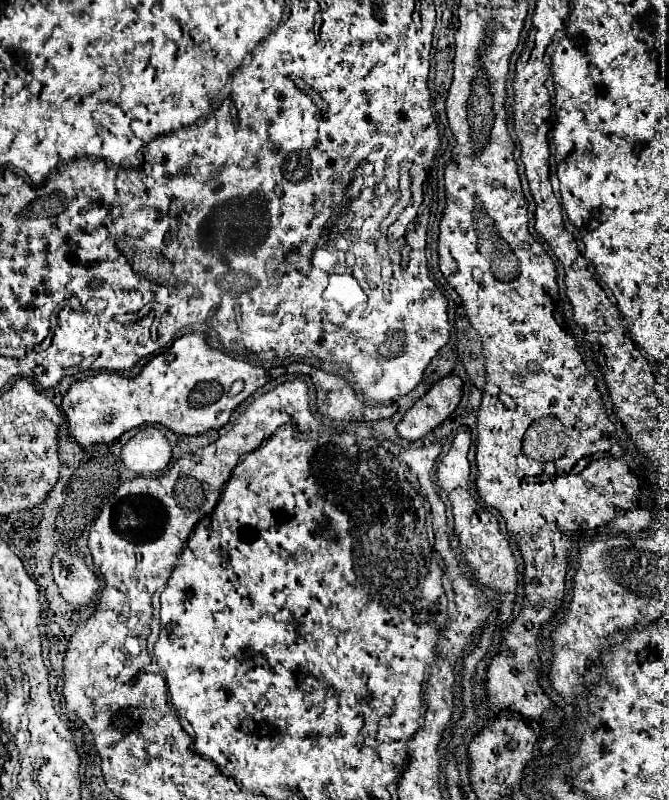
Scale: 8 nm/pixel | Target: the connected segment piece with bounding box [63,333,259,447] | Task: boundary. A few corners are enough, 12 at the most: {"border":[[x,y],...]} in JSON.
{"border":[[205,333],[133,379],[101,373],[63,397],[71,437],[109,443],[147,423],[221,429],[259,365]]}

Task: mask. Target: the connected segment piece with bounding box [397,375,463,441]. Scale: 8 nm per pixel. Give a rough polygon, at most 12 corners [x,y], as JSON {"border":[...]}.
{"border":[[457,375],[437,381],[401,419],[415,441],[443,423],[461,401]]}

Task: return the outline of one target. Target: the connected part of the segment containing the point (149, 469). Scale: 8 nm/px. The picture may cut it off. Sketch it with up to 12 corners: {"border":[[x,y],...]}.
{"border":[[157,425],[123,445],[123,463],[137,475],[163,471],[171,443]]}

